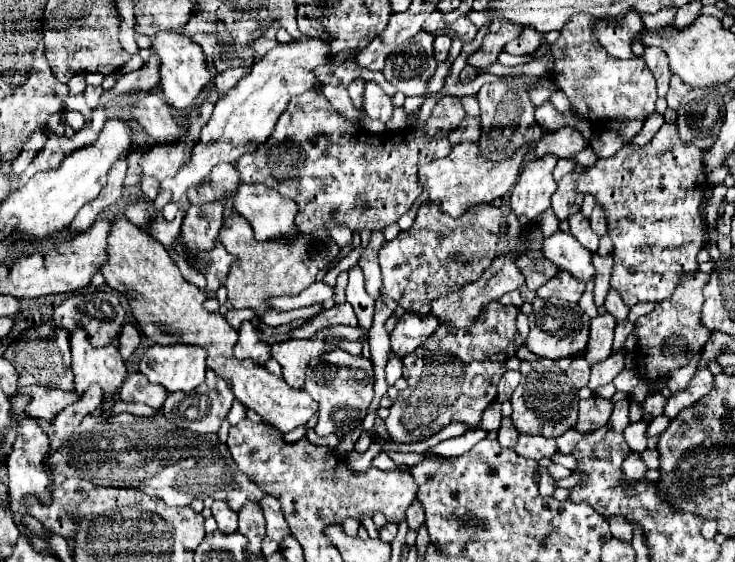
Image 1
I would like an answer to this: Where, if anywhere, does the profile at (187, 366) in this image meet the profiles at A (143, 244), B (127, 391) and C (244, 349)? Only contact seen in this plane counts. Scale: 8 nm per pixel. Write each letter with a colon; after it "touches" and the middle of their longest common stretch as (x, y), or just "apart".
A: touches (185, 343)
B: touches (152, 382)
C: apart

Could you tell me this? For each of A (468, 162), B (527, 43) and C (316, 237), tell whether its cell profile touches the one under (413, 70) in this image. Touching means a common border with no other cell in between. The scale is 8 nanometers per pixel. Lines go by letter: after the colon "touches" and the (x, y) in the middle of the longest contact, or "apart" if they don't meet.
A: apart
B: apart
C: apart

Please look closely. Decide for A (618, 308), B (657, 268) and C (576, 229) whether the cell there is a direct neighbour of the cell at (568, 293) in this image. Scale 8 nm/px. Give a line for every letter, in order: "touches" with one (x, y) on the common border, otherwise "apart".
A: apart
B: apart
C: apart

